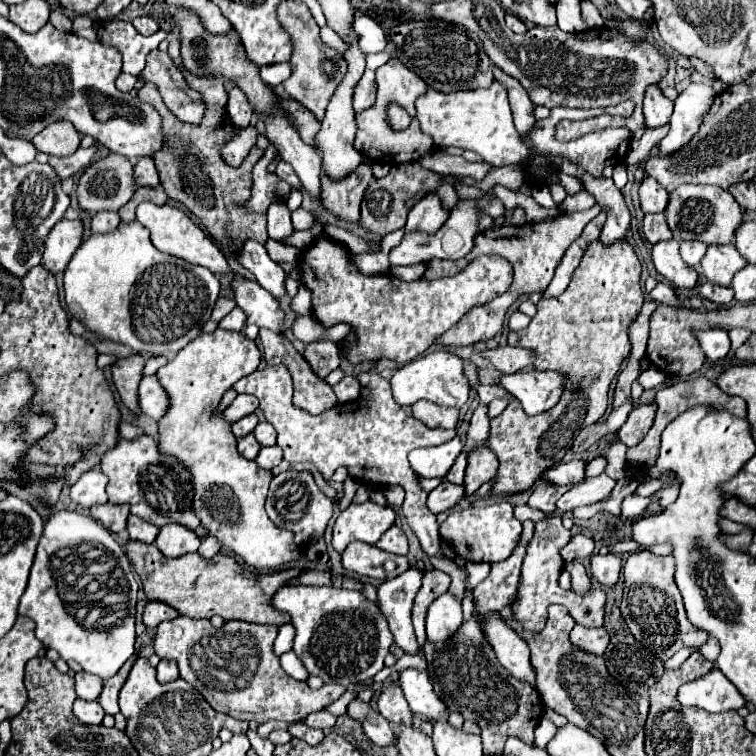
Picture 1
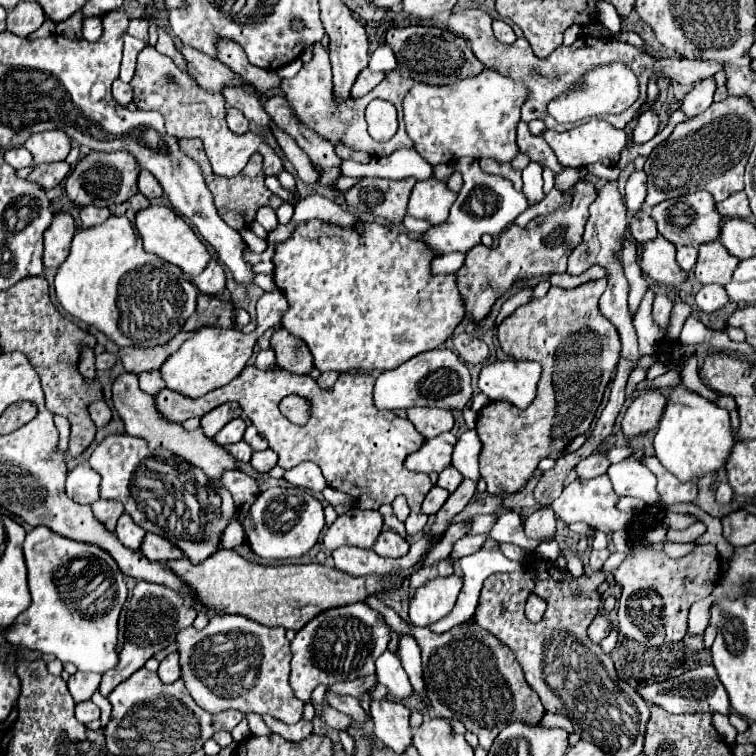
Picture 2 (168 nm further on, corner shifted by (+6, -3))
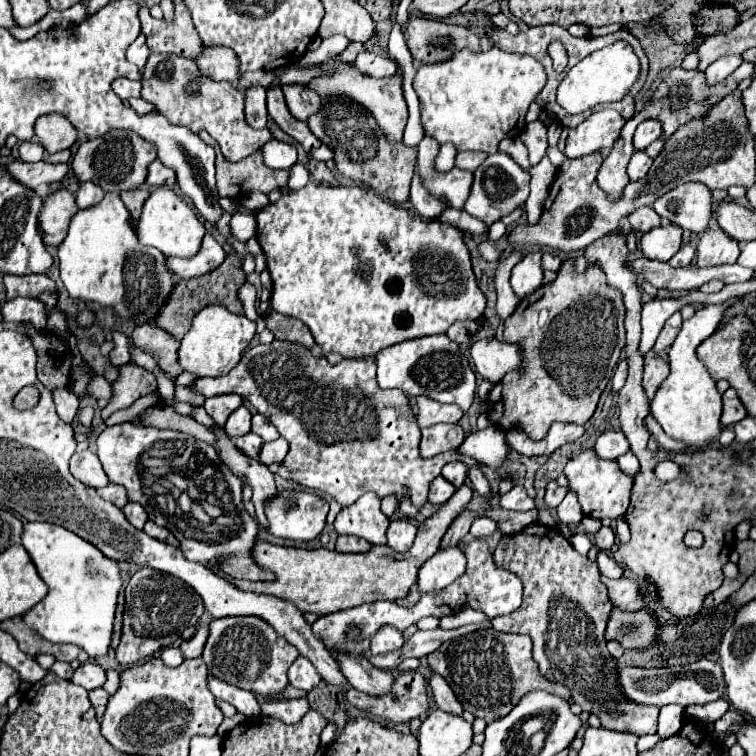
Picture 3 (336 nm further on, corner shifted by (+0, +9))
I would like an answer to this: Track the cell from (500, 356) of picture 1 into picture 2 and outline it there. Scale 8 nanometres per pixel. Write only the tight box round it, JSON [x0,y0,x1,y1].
[453,332,489,364]

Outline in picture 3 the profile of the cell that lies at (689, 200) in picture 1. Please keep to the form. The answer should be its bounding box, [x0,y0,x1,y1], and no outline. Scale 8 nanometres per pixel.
[653,182,713,232]

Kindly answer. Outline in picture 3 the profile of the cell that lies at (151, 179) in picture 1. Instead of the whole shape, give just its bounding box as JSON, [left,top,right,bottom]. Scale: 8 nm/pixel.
[145,160,175,186]

